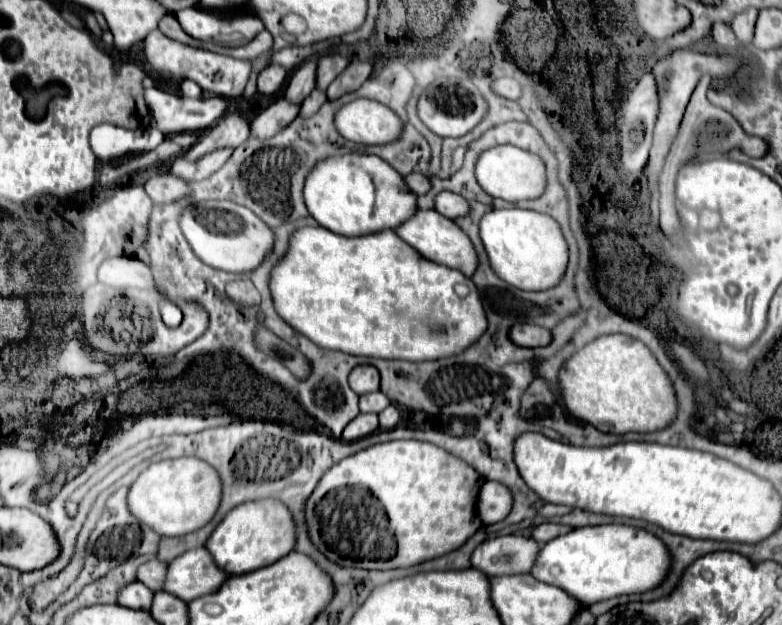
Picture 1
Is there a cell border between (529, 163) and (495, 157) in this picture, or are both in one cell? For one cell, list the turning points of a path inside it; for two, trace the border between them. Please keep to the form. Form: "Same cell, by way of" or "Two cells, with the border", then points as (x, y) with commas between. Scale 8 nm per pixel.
Same cell, by way of (511, 169)

